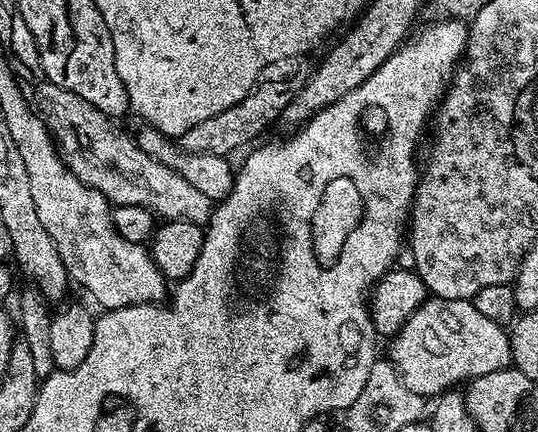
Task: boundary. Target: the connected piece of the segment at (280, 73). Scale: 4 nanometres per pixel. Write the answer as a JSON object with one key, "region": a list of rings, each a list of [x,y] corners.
{"region":[[[301,56],[269,62],[264,71],[260,73],[260,81],[252,87],[252,91],[245,98],[238,100],[238,104],[230,104],[230,108],[218,112],[218,116],[210,116],[210,120],[202,120],[194,124],[187,132],[179,135],[179,146],[191,154],[222,154],[225,156],[231,155],[231,150],[240,150],[248,145],[251,147],[257,141],[255,138],[272,121],[275,123],[279,119],[286,104],[290,104],[290,100],[294,100],[296,93],[306,84],[310,73],[308,60],[307,57]]]}

